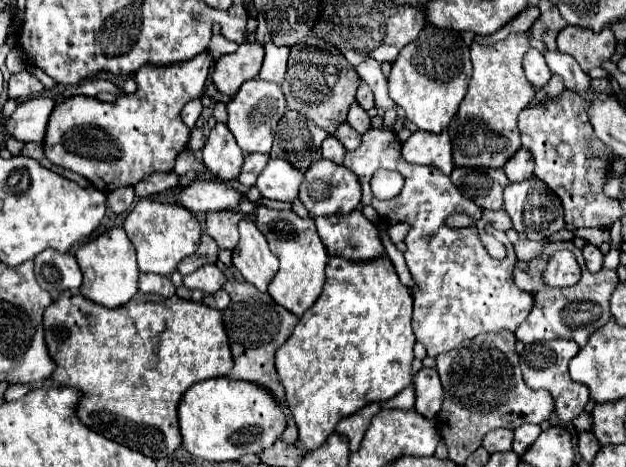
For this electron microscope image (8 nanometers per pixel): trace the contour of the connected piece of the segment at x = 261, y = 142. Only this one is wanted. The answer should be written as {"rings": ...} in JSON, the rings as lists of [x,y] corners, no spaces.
{"rings":[[[253,78],[253,80],[247,80],[239,88],[239,92],[233,96],[233,100],[227,104],[227,126],[245,154],[251,154],[251,152],[269,154],[273,138],[275,138],[277,122],[285,116],[285,112],[287,112],[287,106],[285,106],[281,88],[267,80]]]}

